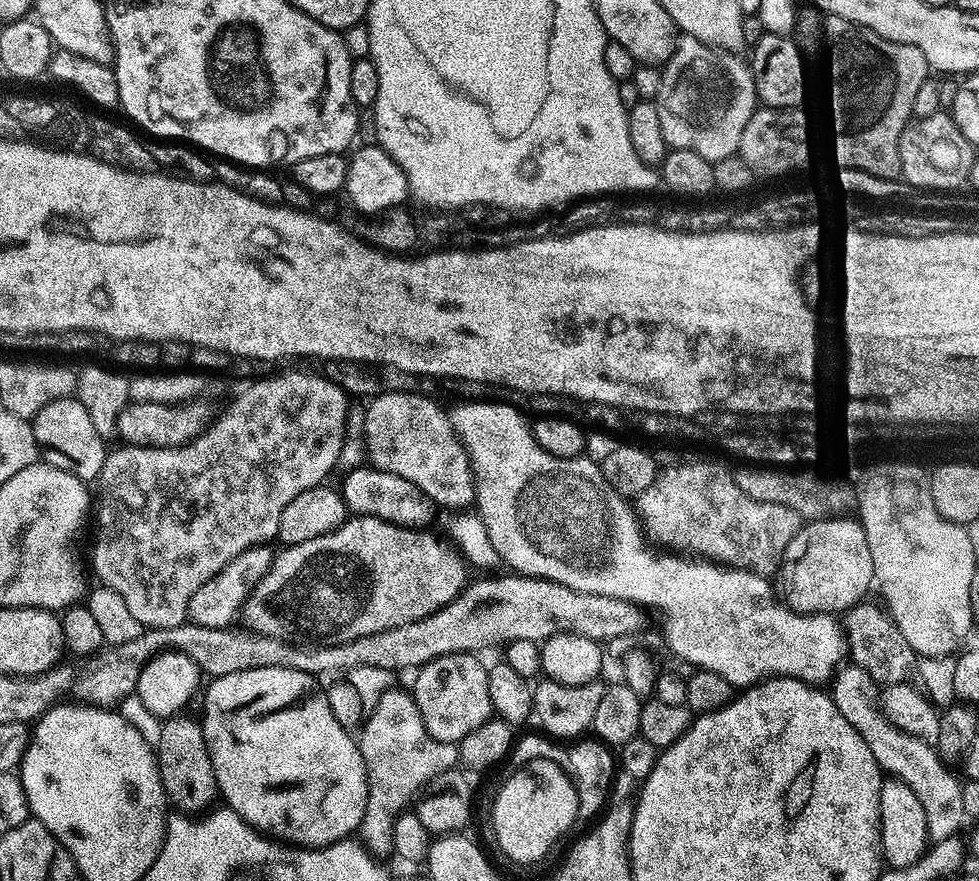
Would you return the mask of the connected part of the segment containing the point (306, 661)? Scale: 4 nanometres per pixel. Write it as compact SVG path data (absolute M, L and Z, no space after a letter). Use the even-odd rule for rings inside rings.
M492 574L489 580L476 580L467 585L464 591L460 595L456 596L446 605L445 608L438 609L434 614L430 614L426 618L422 618L418 622L406 622L406 626L394 626L394 630L382 630L378 634L366 634L362 638L354 638L350 642L345 644L335 644L330 648L314 648L308 646L297 646L294 644L286 644L281 640L276 638L270 638L269 636L257 636L247 630L239 630L240 632L234 632L233 627L226 628L211 628L210 626L198 626L197 624L191 622L185 622L179 624L178 626L166 626L165 628L145 628L142 634L138 634L138 638L133 638L131 642L122 642L121 644L113 644L107 650L101 651L99 653L97 662L93 668L88 668L84 673L77 675L74 680L74 695L75 699L79 701L80 704L90 707L90 708L106 708L109 710L115 709L125 698L133 695L138 686L138 674L142 674L142 670L146 666L146 662L153 660L158 654L163 652L177 652L178 654L186 654L195 664L200 668L201 673L205 677L215 678L218 676L225 676L226 674L238 674L242 670L262 670L263 668L293 668L294 670L302 670L303 672L311 672L313 674L321 674L320 672L332 672L335 668L341 668L341 670L347 670L350 668L357 668L358 666L378 666L382 670L390 670L393 674L401 674L407 668L412 668L411 670L419 670L424 667L425 664L430 663L434 658L439 656L445 656L446 654L458 654L459 652L470 652L473 654L483 653L483 648L492 648L495 644L500 644L499 646L507 646L512 640L517 640L518 638L530 638L531 640L537 642L543 642L551 638L554 634L559 632L565 632L566 634L582 634L582 638L590 638L591 640L599 640L601 642L607 642L607 640L620 640L623 636L636 636L644 627L648 624L649 613L645 611L643 607L629 600L623 600L622 598L614 598L613 596L603 596L602 594L590 594L589 592L575 592L570 590L566 586L562 586L558 582L553 580L542 580L535 576L522 576L519 574L507 574L508 576L496 576L500 574Z

